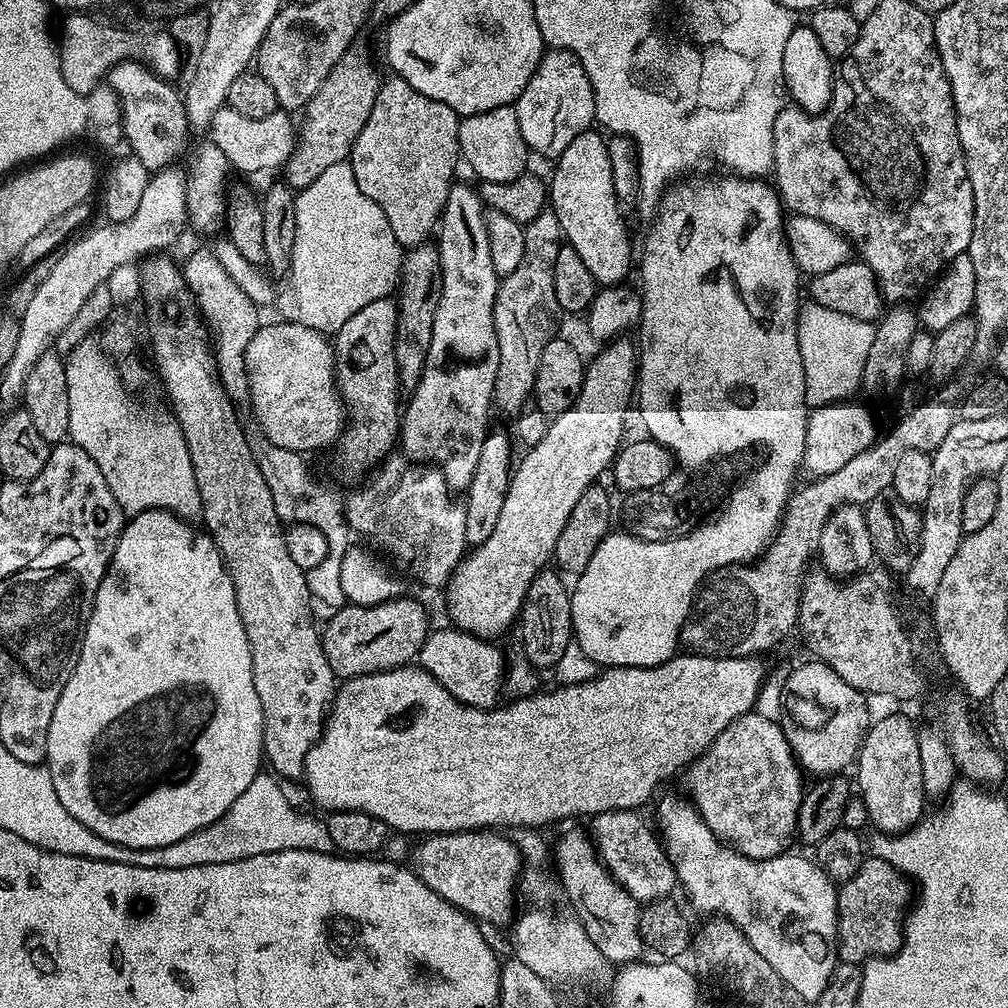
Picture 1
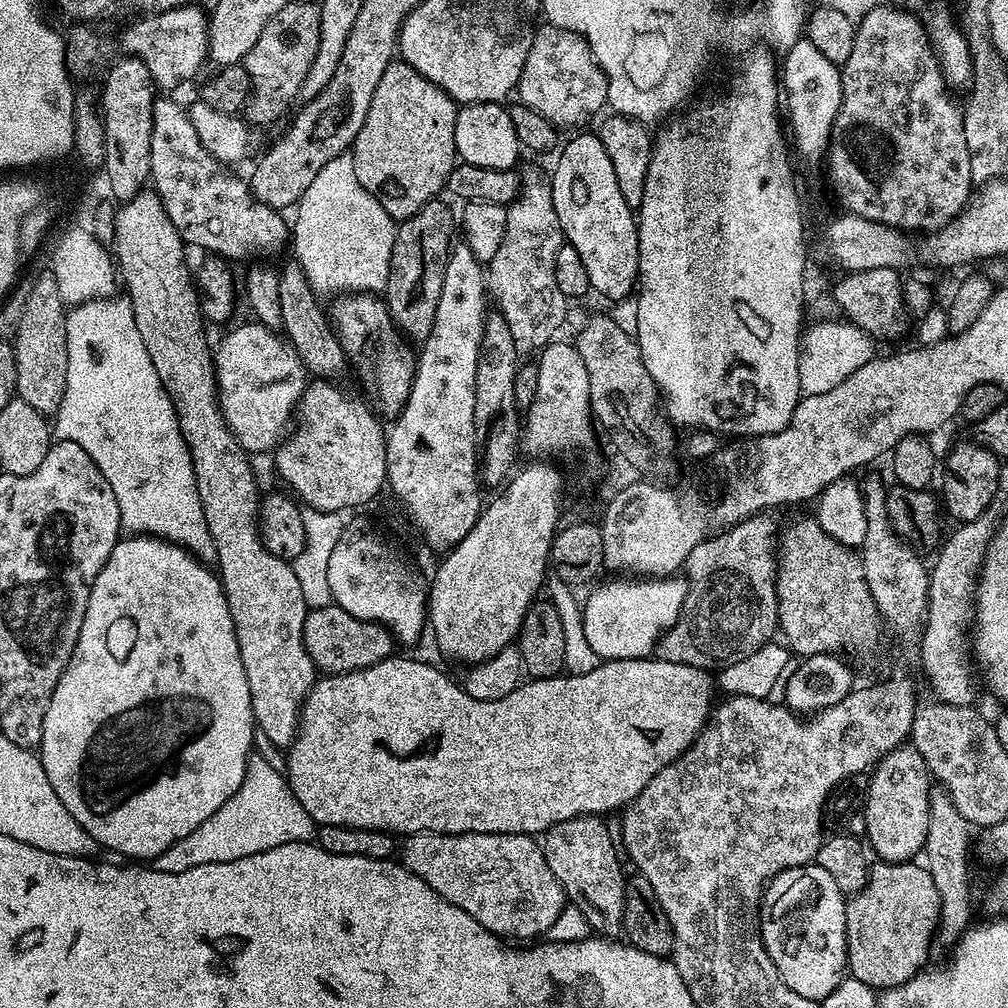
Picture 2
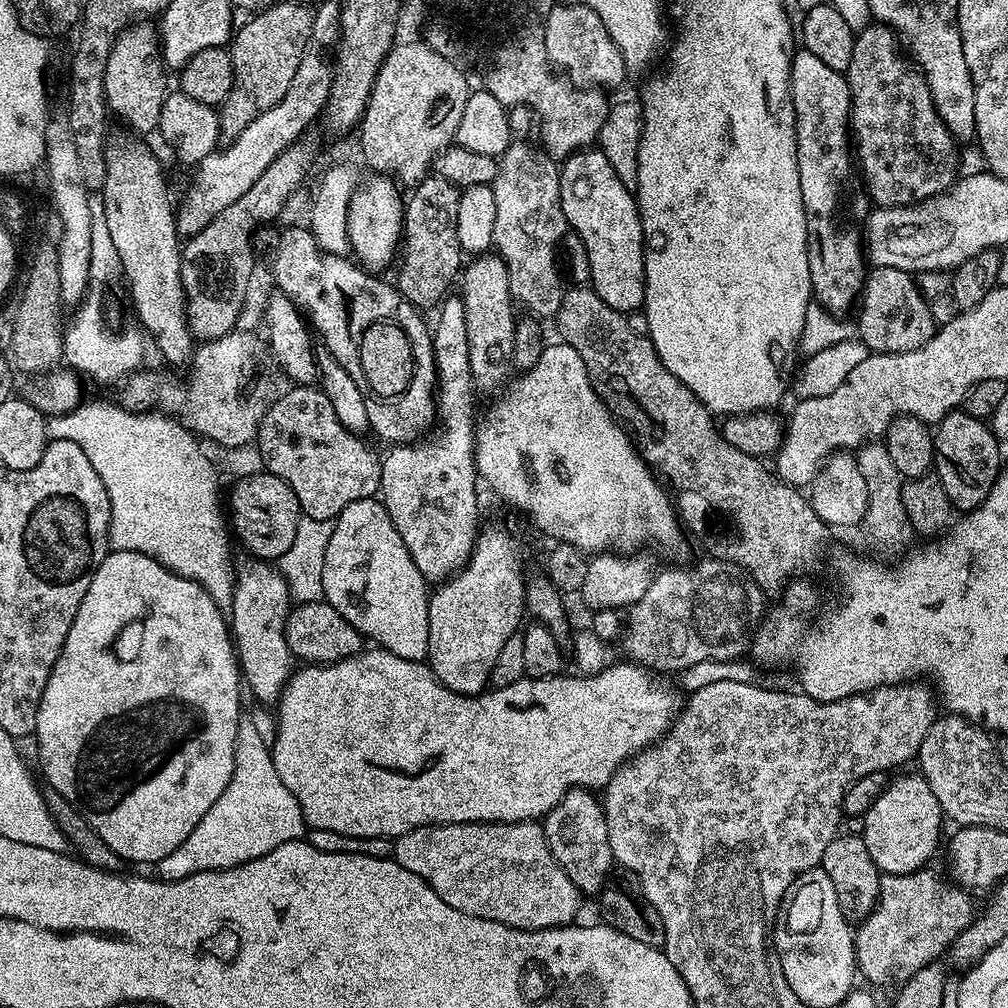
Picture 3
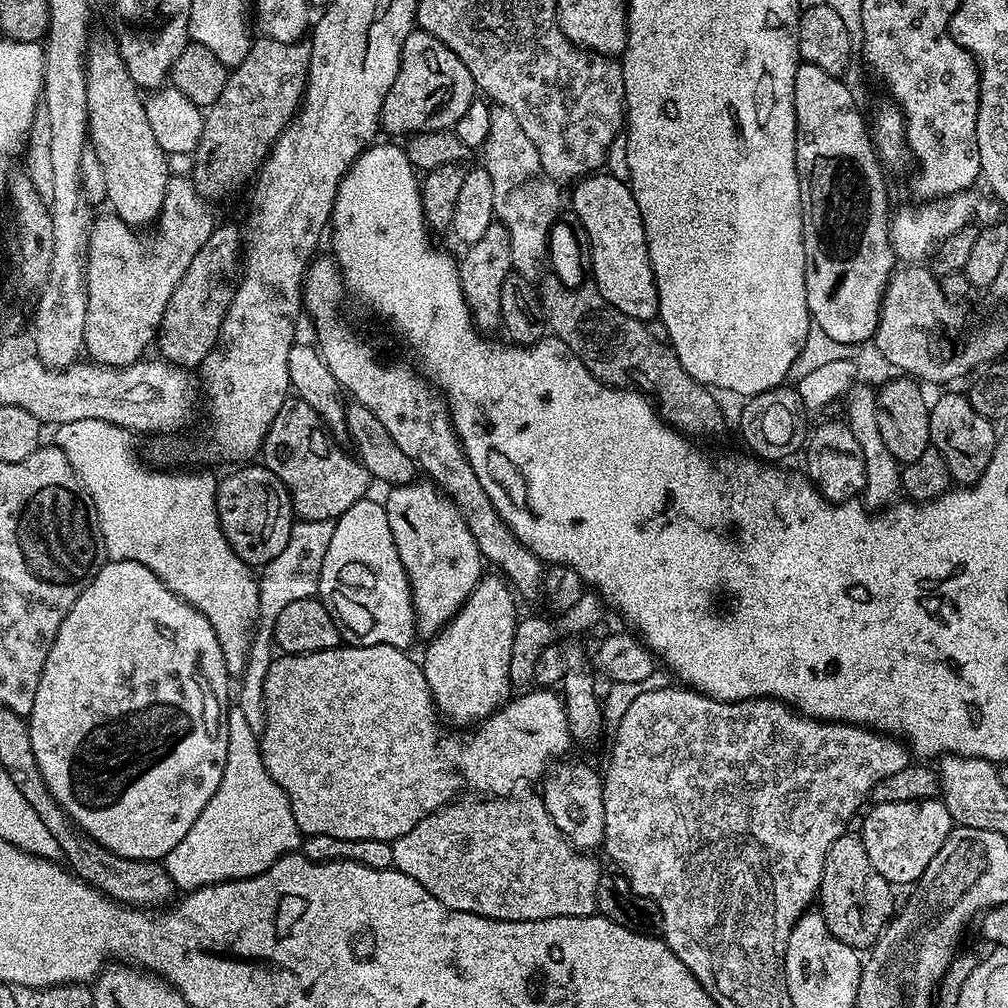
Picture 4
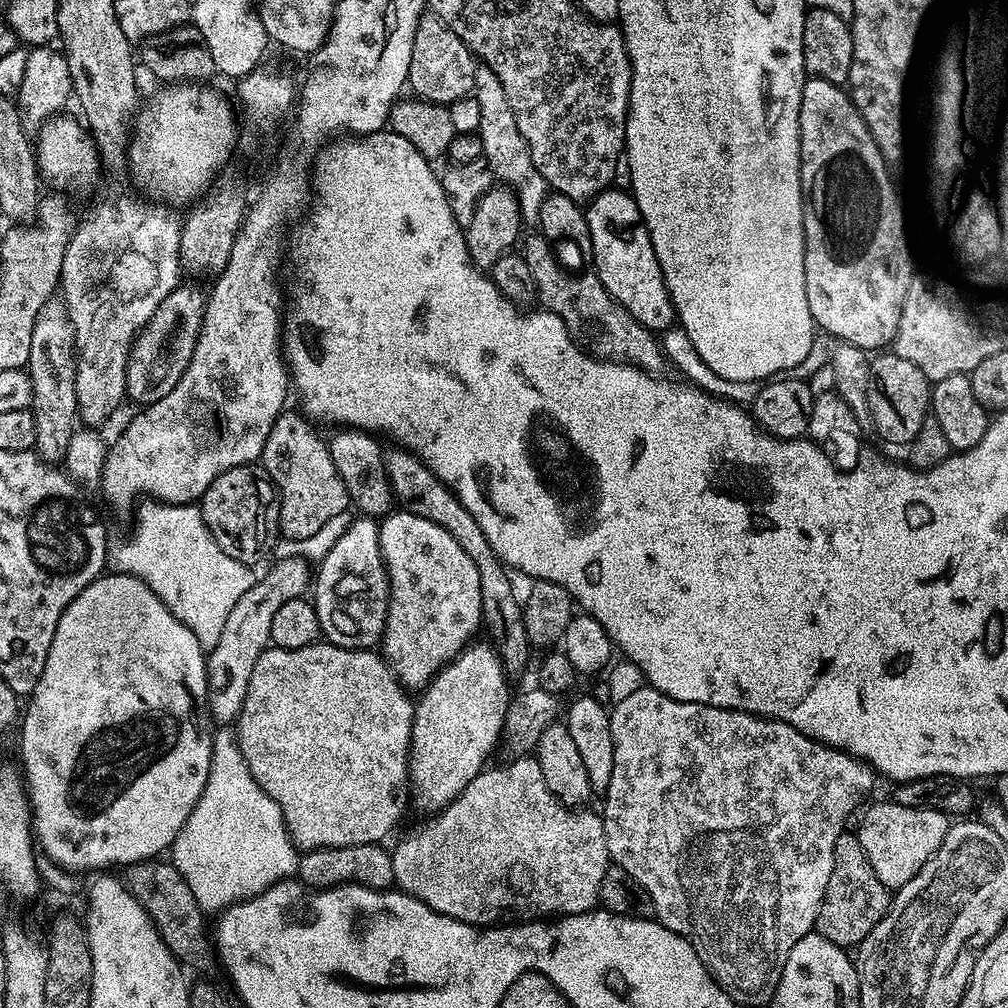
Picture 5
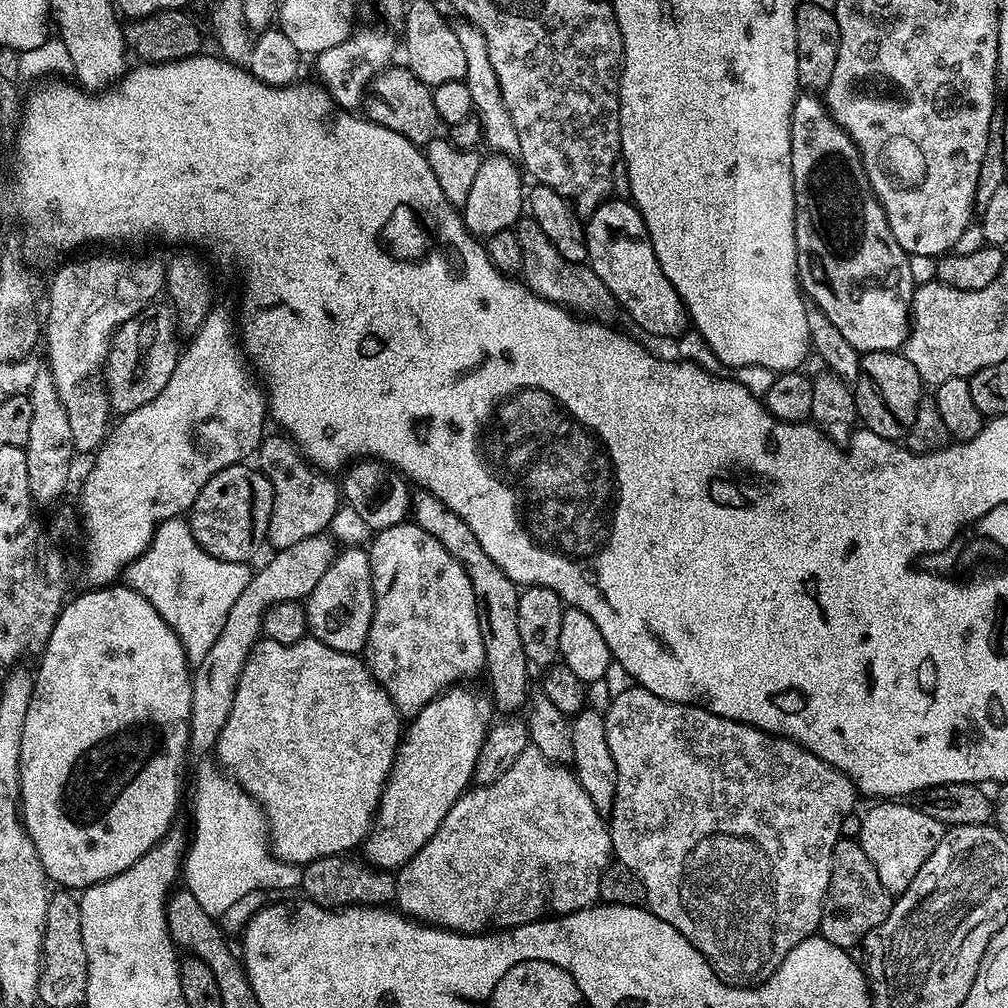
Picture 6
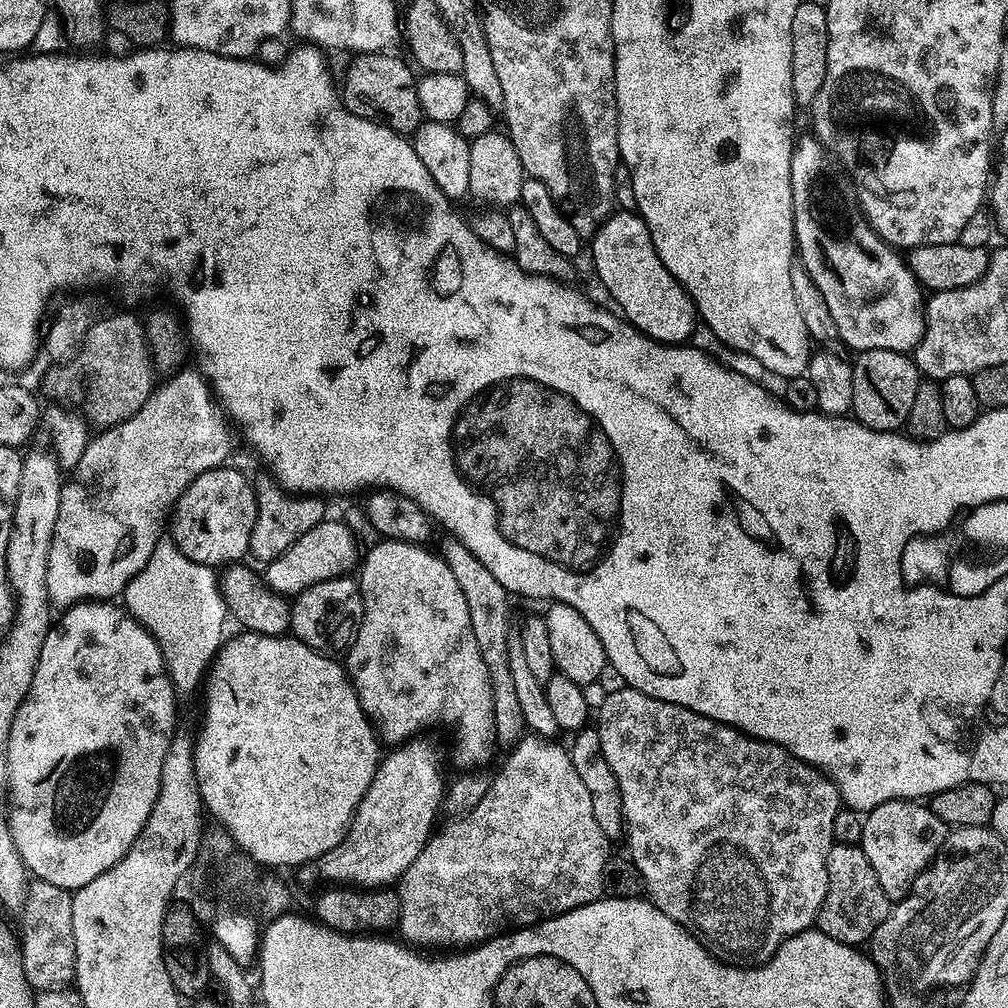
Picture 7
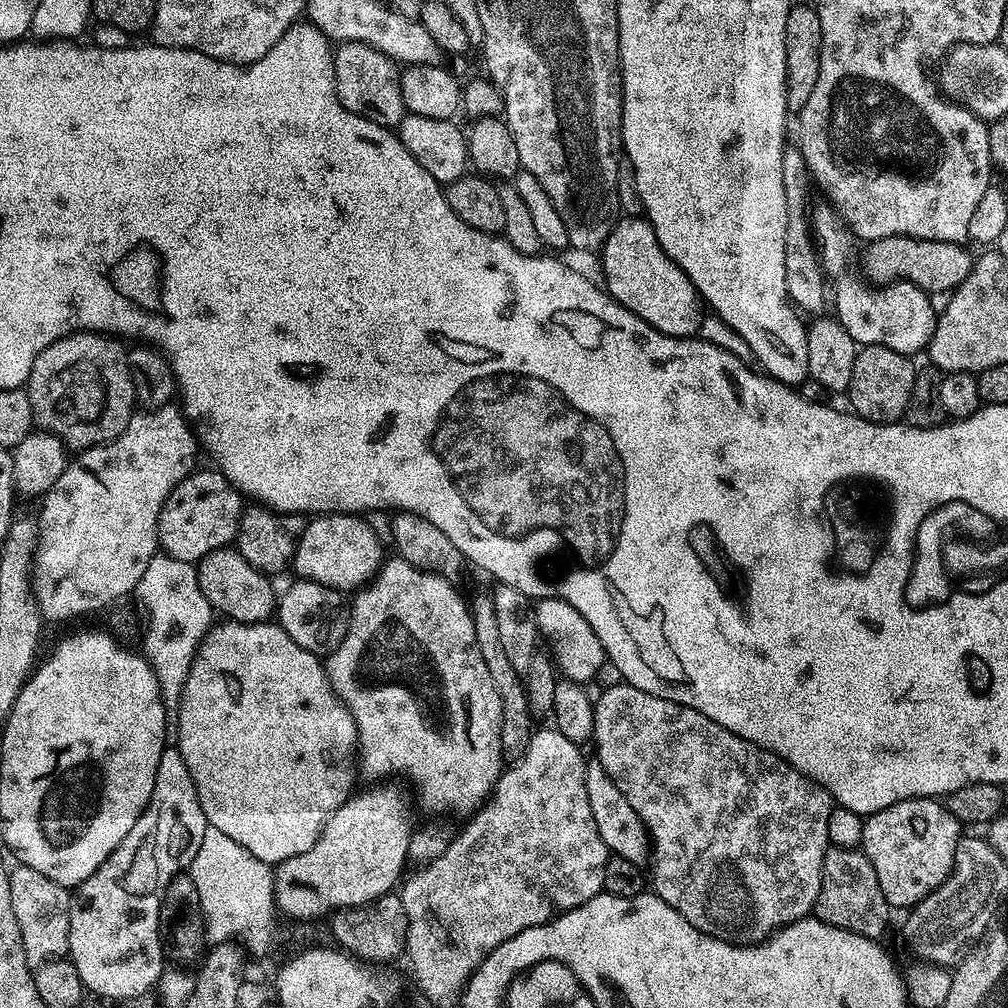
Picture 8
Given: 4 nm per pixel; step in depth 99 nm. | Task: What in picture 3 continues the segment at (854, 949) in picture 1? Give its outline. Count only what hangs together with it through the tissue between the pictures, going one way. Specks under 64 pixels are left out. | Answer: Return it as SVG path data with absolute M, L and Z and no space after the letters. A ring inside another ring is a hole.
M929 870L910 874L884 874L880 877L880 893L872 913L859 921L854 932L856 942L856 967L859 975L872 984L892 984L909 980L918 970L927 964L935 964L947 953L952 943L962 934L978 915L978 908L968 901L969 893L953 886L944 888L944 884Z

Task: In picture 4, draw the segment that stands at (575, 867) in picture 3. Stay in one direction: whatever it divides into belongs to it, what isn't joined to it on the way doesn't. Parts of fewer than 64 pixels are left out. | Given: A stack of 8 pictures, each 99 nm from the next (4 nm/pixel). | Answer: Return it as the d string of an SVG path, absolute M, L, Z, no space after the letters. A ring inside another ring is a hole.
M557 763L542 780L542 785L544 784L542 799L546 810L573 848L599 849L604 842L604 827L606 826L604 782L601 773L599 771L596 773L588 764L559 764Z

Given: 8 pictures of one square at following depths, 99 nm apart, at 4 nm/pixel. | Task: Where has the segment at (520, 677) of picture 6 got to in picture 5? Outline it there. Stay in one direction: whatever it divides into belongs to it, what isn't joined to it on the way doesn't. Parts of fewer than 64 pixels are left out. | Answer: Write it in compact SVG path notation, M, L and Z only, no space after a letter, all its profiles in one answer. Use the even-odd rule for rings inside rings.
M396 446L393 452L385 451L382 459L384 461L384 474L388 477L392 490L397 501L406 506L407 511L418 514L422 518L430 518L438 526L442 526L474 558L474 566L478 566L480 575L480 585L482 586L482 617L483 627L488 627L491 643L494 645L500 661L504 663L504 671L508 674L520 672L524 668L524 662L528 658L528 648L530 641L524 629L524 618L522 615L522 604L512 593L512 584L508 581L509 573L506 565L496 557L496 551L486 542L486 534L482 534L482 526L479 520L466 510L466 506L457 496L450 491L434 475L425 464L420 461L420 457L405 450L403 447Z

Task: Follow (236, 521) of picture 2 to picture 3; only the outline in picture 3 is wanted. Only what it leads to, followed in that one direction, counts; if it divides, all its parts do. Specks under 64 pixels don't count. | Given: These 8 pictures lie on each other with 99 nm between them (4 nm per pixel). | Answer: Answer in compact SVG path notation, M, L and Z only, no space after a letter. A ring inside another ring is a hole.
M136 140L109 143L105 162L103 193L107 229L118 250L119 271L128 279L128 292L132 295L132 308L140 319L139 327L156 339L157 350L170 363L187 365L194 355L194 341L188 328L180 277L182 240L176 231L176 212L168 197L164 168L159 158ZM245 555L243 559L234 564L230 631L247 691L252 691L254 699L275 705L294 671L294 657L286 642L286 622L294 601L279 567L254 556Z

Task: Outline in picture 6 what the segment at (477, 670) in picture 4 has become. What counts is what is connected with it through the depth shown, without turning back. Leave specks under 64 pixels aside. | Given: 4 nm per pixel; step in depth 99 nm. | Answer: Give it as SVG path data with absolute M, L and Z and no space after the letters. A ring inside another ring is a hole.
M453 686L441 692L417 716L411 717L409 724L412 725L409 728L407 725L403 733L400 745L396 748L396 757L388 781L384 783L372 831L368 833L362 845L363 859L373 868L399 870L403 864L410 862L414 854L418 854L418 850L422 850L422 846L426 846L426 842L434 838L438 826L442 826L454 802L458 802L461 796L469 791L479 751L482 750L484 738L494 716L494 705L485 693L483 696L472 688L464 687L468 686Z

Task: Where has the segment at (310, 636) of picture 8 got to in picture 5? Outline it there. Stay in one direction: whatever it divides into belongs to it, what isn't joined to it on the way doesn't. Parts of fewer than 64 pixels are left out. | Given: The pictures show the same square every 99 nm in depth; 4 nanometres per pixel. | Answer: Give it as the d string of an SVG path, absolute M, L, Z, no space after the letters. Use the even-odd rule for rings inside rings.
M355 517L340 540L319 563L312 601L323 637L339 648L361 650L383 637L388 613L388 574L381 558L379 523L373 517Z

